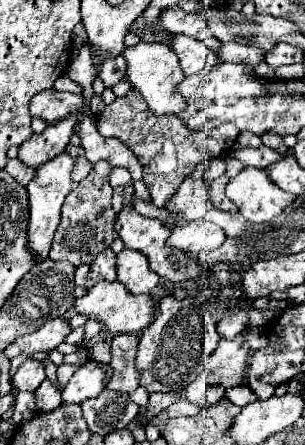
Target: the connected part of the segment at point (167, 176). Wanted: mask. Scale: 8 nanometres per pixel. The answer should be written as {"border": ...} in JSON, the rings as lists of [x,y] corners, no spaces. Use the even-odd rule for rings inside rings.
{"border":[[[130,90],[126,96],[116,98],[96,118],[98,132],[104,137],[122,141],[136,156],[144,168],[144,184],[152,196],[152,202],[160,208],[180,188],[180,184],[194,172],[196,164],[208,156],[220,156],[232,148],[238,136],[234,124],[222,124],[214,130],[190,132],[178,116],[154,116],[146,106],[146,100],[138,90]]]}

